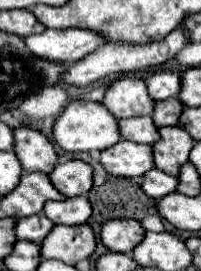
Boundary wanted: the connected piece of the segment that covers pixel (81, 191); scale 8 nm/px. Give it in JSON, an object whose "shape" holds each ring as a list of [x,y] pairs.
{"shape":[[[69,160],[57,164],[55,170],[49,174],[51,184],[65,197],[87,197],[91,190],[93,168],[81,160]]]}

